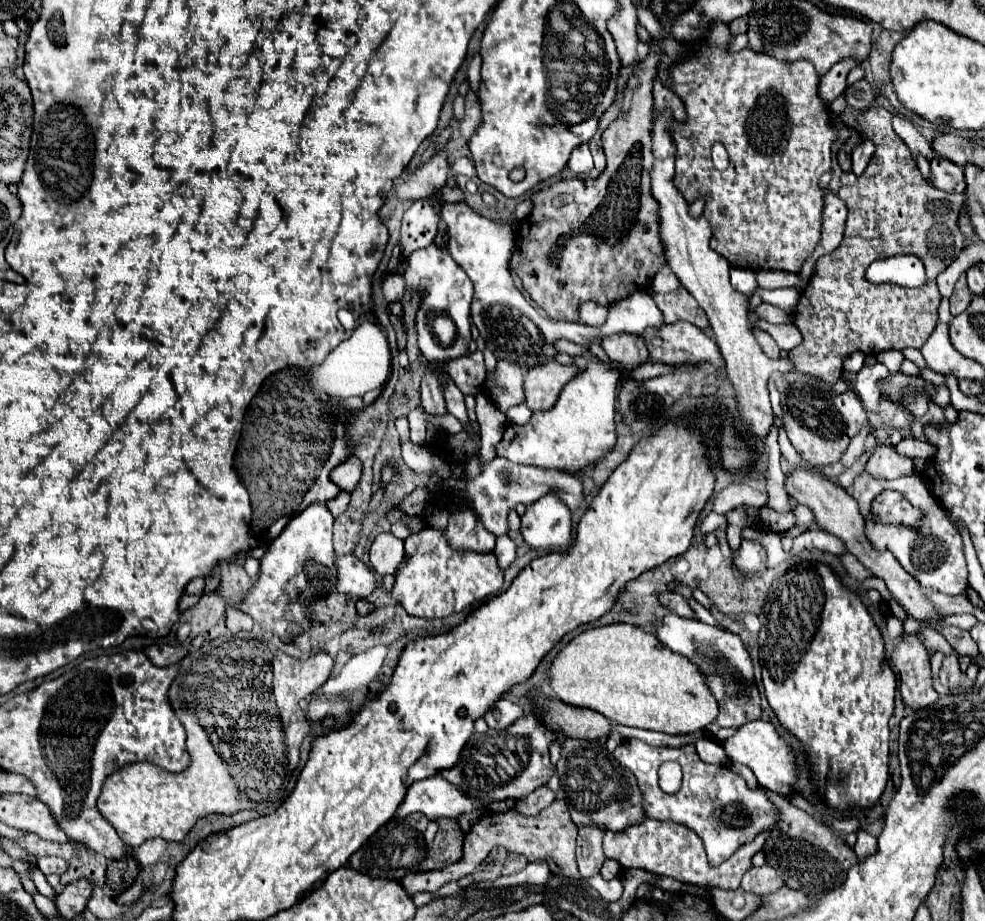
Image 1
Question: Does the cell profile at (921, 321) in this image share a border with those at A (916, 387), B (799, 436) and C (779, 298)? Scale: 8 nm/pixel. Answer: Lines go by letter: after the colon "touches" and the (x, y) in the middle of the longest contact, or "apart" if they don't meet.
A: apart
B: touches (817, 378)
C: touches (798, 301)

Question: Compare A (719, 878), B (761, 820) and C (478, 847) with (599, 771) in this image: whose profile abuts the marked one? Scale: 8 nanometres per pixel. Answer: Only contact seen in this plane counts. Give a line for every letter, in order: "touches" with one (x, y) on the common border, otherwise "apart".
A: touches (626, 827)
B: touches (636, 780)
C: touches (568, 810)

